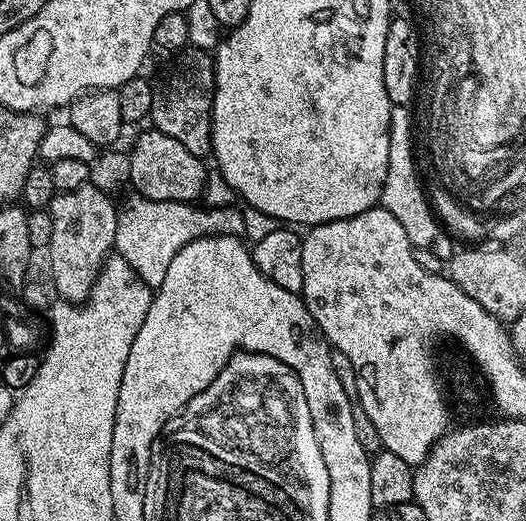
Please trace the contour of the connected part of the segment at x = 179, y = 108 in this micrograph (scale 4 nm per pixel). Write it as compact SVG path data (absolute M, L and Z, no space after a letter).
M208 54L195 55L165 76L160 83L154 84L150 124L154 130L175 138L189 153L206 158L211 152L211 113L214 99L214 62Z

